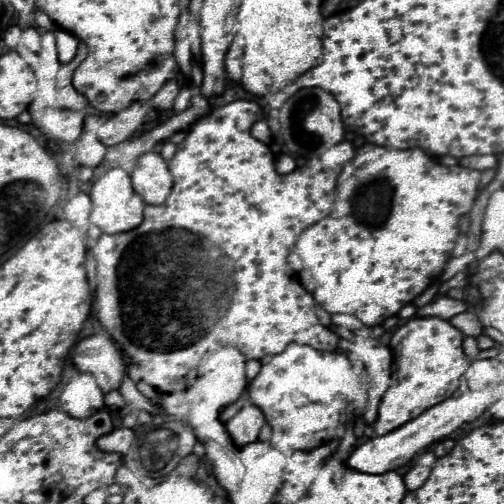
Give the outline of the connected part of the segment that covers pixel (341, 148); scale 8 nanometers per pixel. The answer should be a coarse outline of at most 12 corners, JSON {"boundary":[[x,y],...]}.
{"boundary":[[340,142],[320,156],[326,168],[344,166],[354,156],[350,142]]}

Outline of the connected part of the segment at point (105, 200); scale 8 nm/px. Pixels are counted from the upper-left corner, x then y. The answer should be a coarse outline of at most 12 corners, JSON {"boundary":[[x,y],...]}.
{"boundary":[[122,168],[90,190],[90,222],[106,234],[140,226],[146,204]]}

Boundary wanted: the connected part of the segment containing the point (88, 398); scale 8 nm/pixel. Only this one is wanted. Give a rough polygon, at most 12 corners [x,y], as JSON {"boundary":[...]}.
{"boundary":[[88,372],[62,390],[58,406],[72,418],[104,408],[104,392]]}

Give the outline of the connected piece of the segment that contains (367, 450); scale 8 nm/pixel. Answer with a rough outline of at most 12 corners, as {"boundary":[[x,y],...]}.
{"boundary":[[486,390],[448,398],[358,446],[366,474],[406,466],[486,408]]}

